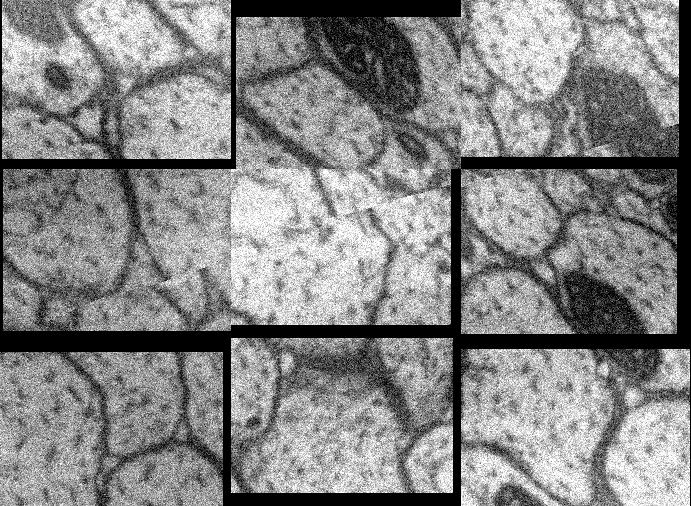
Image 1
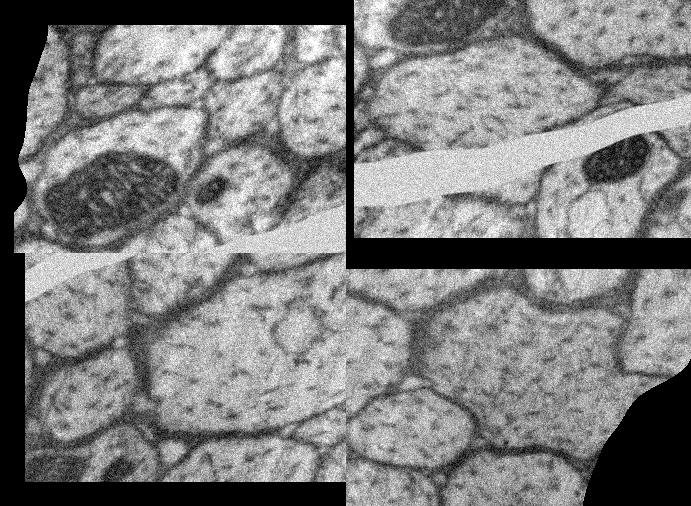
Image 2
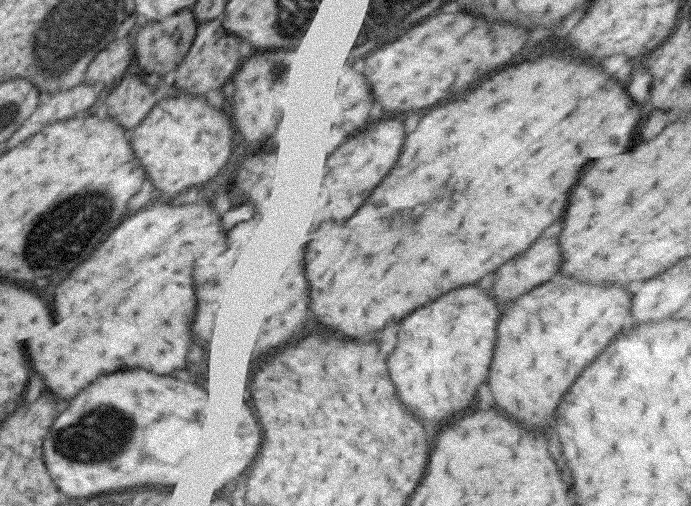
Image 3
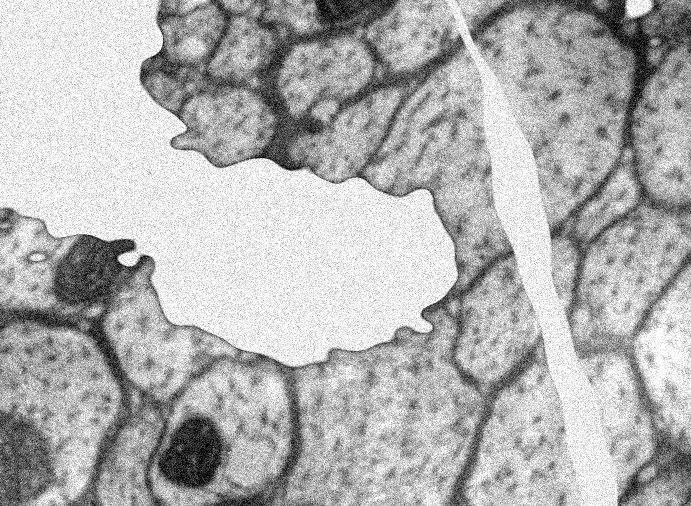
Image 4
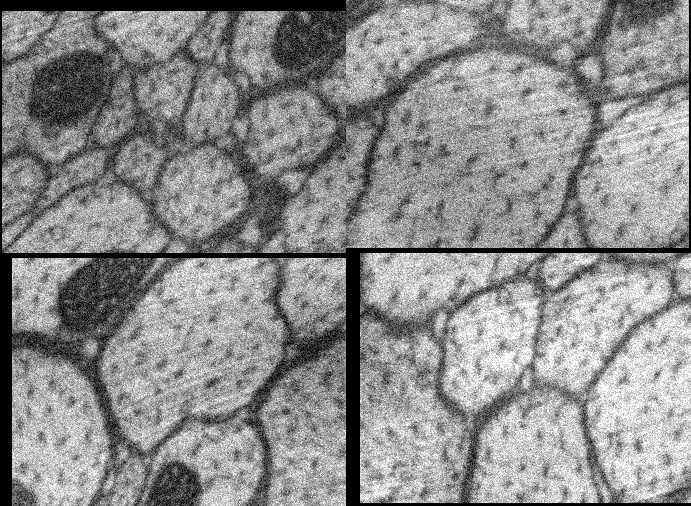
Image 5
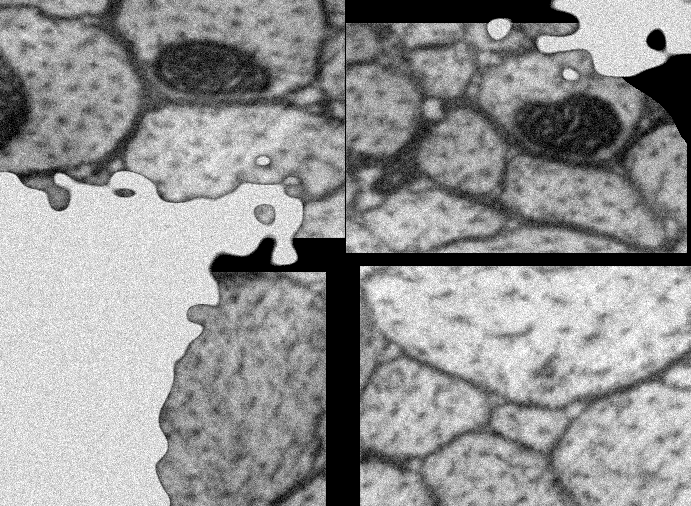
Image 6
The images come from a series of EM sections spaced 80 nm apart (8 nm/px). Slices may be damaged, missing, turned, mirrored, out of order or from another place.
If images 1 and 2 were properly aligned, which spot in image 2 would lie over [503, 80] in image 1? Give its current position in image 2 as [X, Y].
[217, 55]

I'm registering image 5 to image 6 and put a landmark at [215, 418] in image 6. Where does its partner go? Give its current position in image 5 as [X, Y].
[368, 454]

